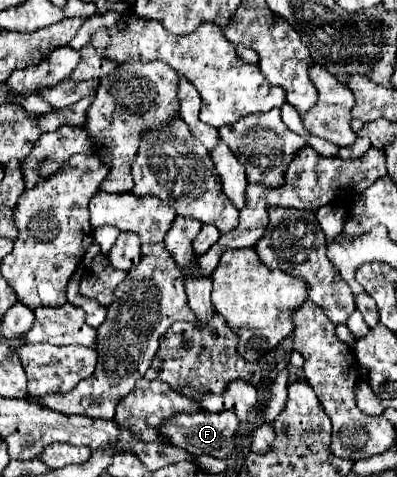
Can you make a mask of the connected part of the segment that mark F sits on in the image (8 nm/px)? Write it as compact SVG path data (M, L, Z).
M198 411L194 415L174 415L174 419L166 419L162 427L158 427L166 439L192 455L210 455L216 459L230 459L234 449L234 437L238 431L238 417L232 411L220 411L220 413L208 413Z

